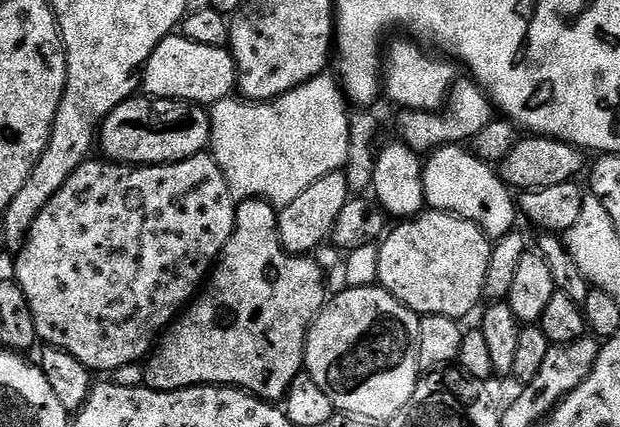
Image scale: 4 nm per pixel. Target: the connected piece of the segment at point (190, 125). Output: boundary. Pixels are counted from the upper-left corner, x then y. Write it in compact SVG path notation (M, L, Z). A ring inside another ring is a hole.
M132 98L121 102L101 125L97 144L108 161L128 166L150 166L152 164L176 164L206 153L211 143L211 113L198 104L186 104L184 100L156 100L154 98Z

